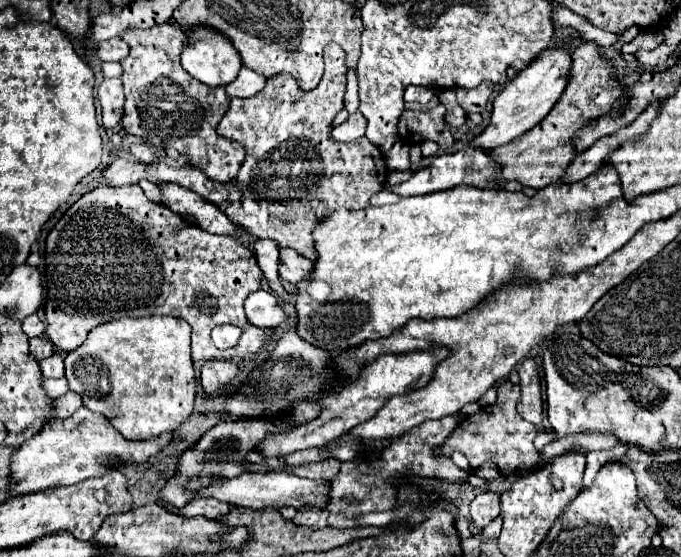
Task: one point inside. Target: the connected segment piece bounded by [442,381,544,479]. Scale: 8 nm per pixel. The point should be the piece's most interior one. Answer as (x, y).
(497, 432)

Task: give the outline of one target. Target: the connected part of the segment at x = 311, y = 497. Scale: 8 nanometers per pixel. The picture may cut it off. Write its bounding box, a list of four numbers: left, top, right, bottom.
[196,471,328,509]

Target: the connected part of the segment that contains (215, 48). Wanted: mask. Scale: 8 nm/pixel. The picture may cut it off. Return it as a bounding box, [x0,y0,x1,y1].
[182,27,242,87]

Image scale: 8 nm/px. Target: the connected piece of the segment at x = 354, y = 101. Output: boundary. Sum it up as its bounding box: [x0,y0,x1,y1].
[344,69,358,113]

